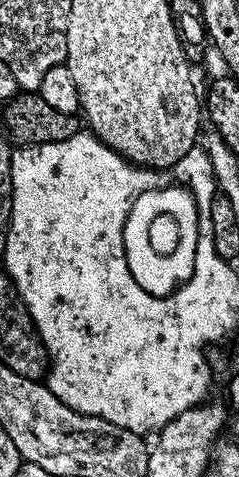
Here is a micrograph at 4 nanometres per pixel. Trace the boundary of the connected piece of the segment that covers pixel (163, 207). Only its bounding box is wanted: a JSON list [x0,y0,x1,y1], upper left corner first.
[124,185,200,297]

